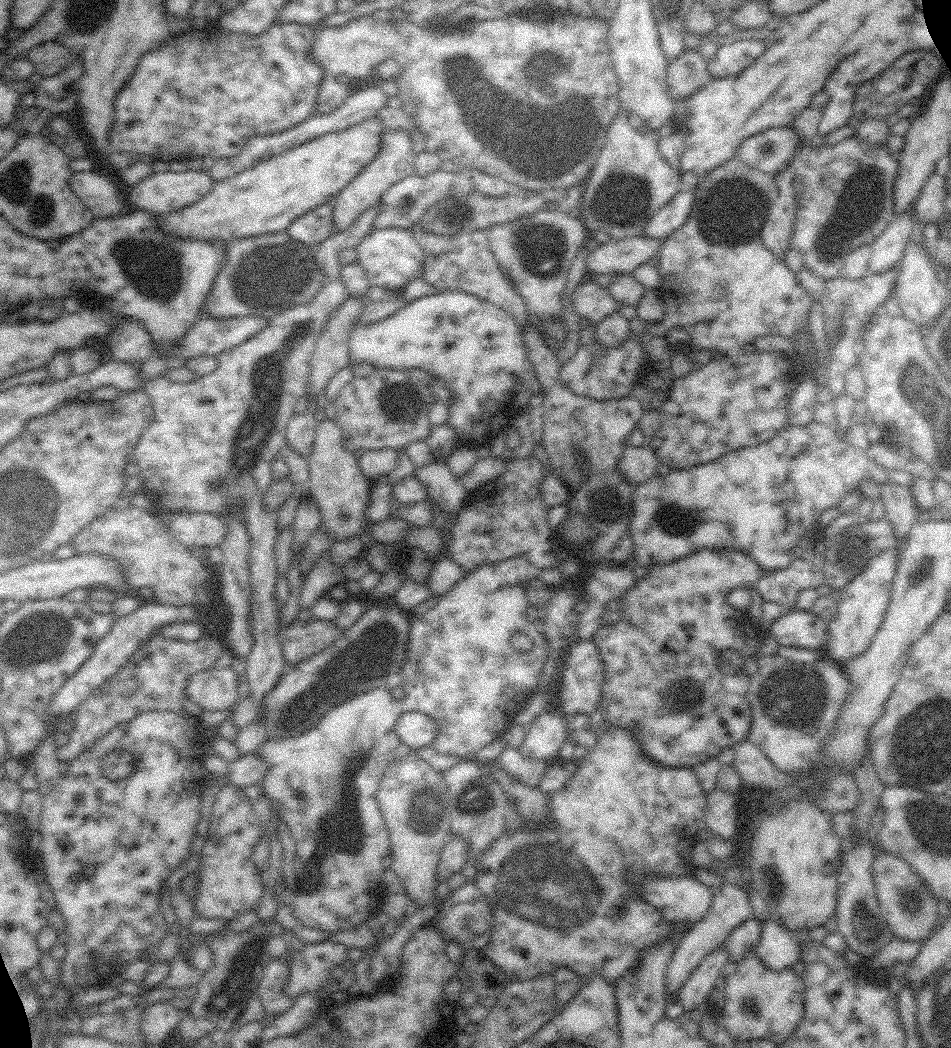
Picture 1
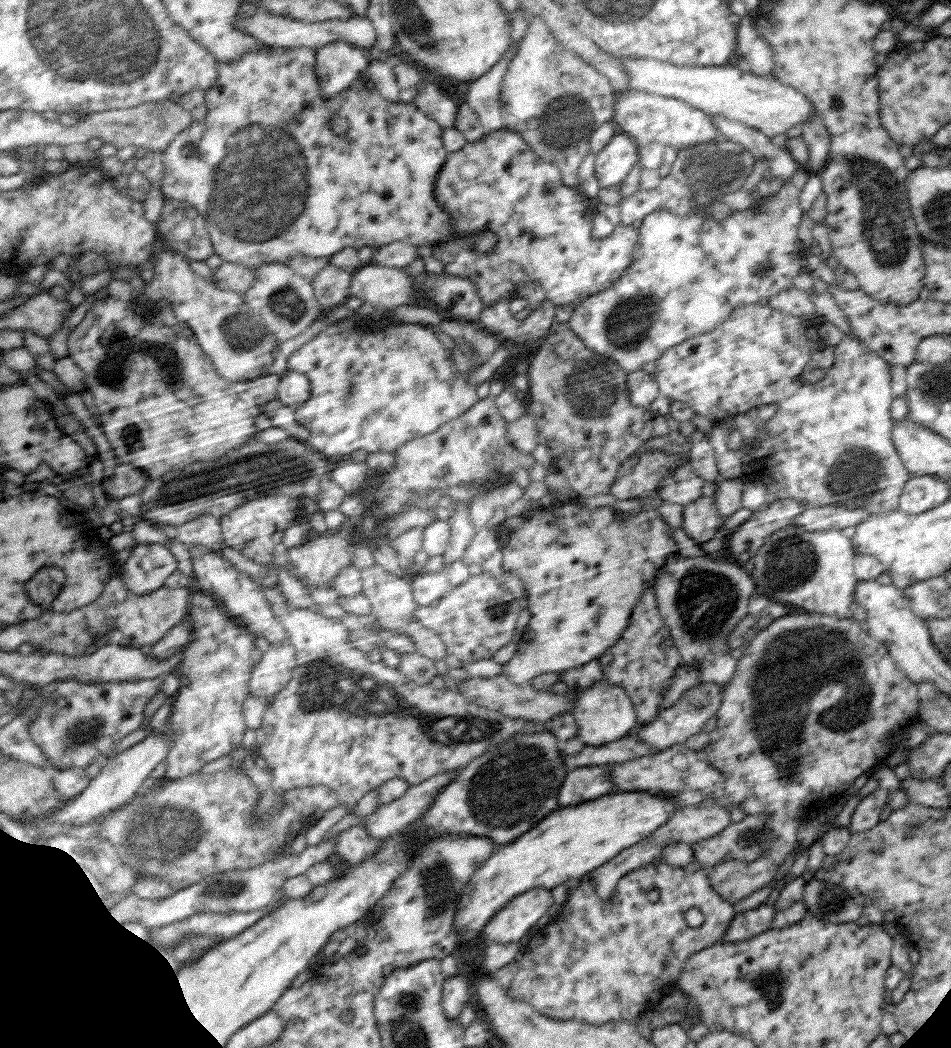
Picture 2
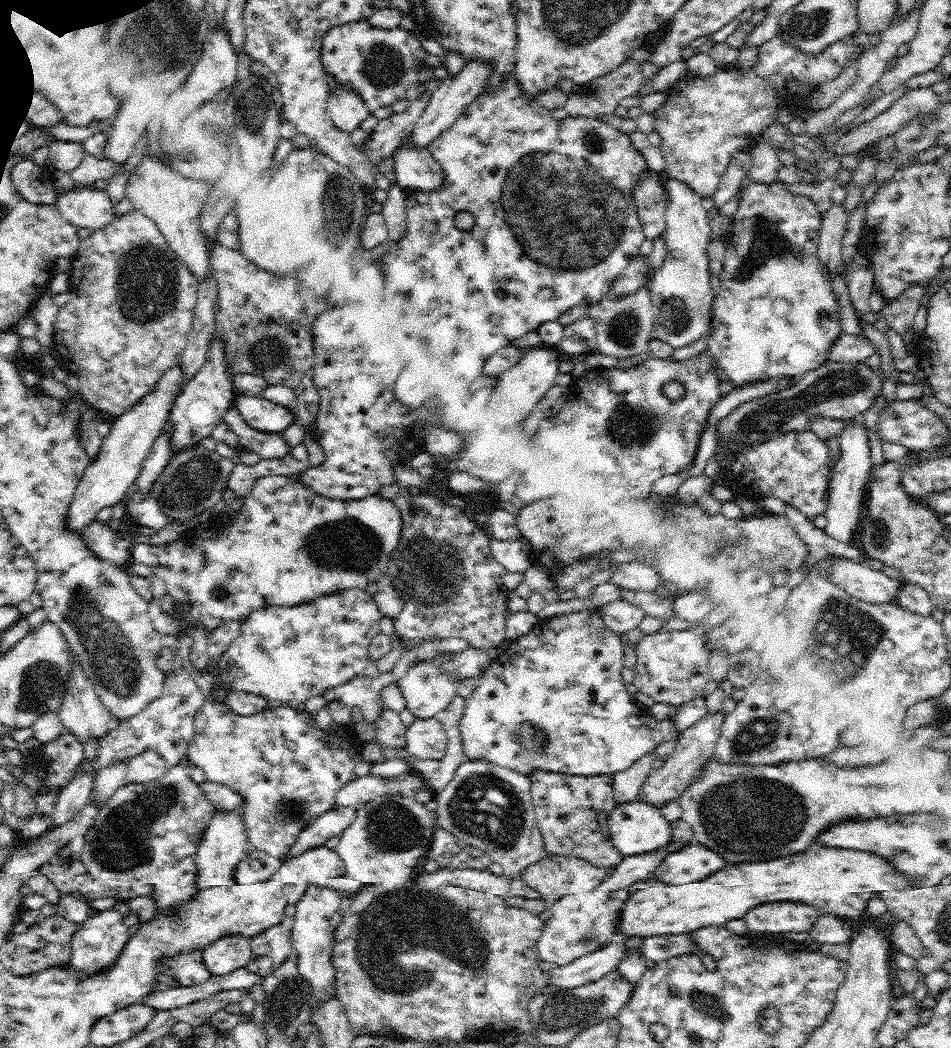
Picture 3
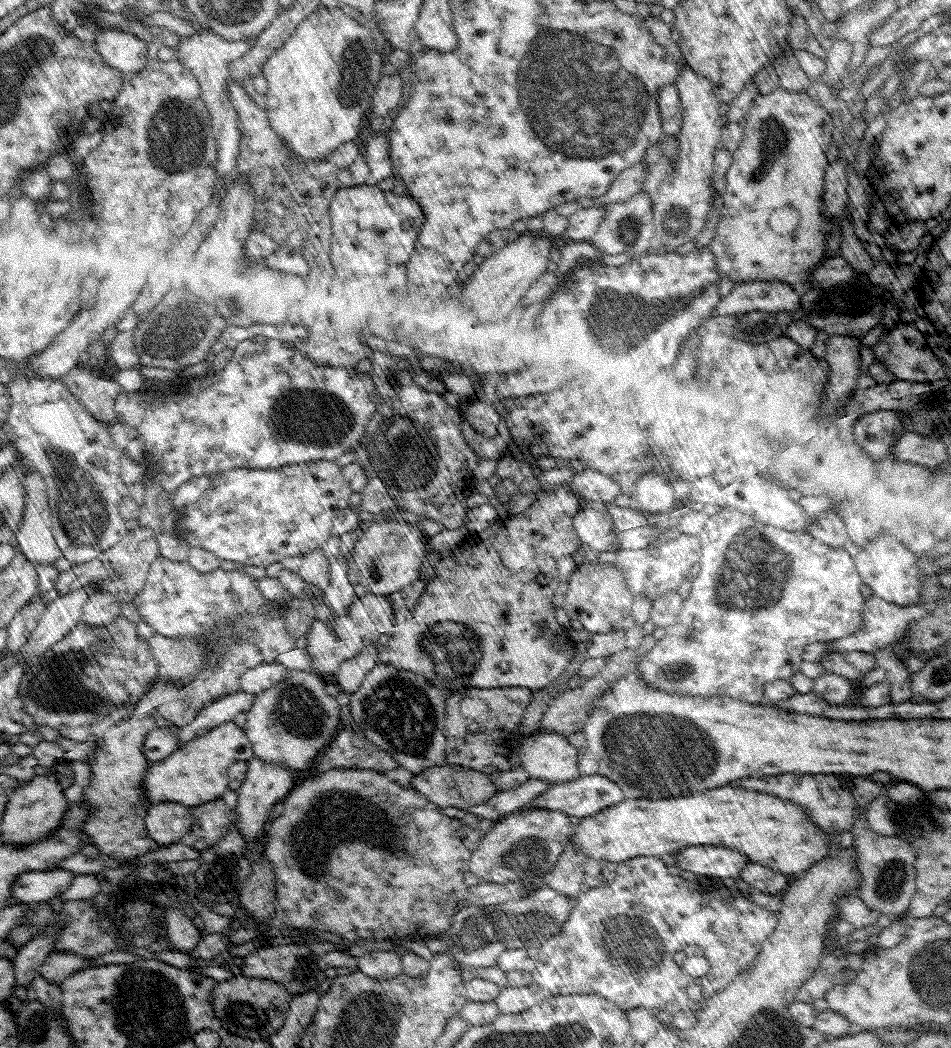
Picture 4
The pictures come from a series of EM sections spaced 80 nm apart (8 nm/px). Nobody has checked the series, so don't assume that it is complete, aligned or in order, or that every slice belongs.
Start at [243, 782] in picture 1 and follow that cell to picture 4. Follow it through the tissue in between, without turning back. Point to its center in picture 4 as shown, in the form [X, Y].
[834, 270]

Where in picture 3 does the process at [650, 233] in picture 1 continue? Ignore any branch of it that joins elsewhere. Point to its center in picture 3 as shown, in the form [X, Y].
[332, 824]

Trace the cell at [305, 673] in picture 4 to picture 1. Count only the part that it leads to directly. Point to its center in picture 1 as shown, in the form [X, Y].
[630, 181]

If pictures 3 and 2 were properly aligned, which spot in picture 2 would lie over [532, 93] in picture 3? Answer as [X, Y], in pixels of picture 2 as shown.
[200, 73]

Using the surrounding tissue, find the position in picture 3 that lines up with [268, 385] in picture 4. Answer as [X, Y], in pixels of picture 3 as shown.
[288, 518]

